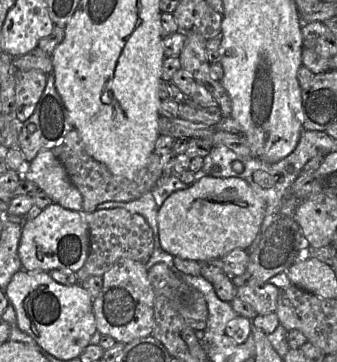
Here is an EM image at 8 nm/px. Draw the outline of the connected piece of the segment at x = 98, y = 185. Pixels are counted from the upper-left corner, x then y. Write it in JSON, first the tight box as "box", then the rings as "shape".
{"box":[53,128,164,213],"shape":[[[73,128],[63,142],[53,149],[54,154],[64,165],[71,182],[82,195],[82,210],[90,213],[97,210],[97,206],[107,201],[130,202],[139,199],[146,192],[152,191],[159,179],[164,175],[161,159],[153,152],[148,163],[133,179],[126,179],[113,175],[101,162],[90,156],[81,140],[78,131]]]}

